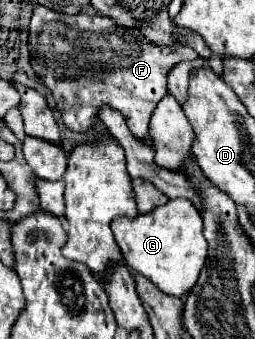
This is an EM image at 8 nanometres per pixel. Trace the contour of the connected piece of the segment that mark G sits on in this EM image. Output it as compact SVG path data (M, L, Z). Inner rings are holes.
M171 199L151 213L141 213L137 217L117 217L111 223L111 229L127 265L147 277L163 293L183 297L195 285L207 259L207 241L201 231L201 215L191 201Z

